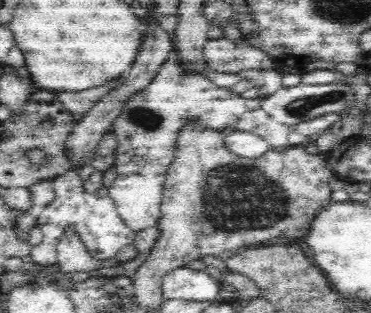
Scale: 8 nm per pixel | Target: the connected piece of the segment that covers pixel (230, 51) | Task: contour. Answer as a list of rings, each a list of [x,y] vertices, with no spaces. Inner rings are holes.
[[[223,35],[209,39],[204,46],[203,63],[214,72],[242,74],[246,70],[272,69],[275,63],[268,54],[244,38],[242,42],[235,42]]]

